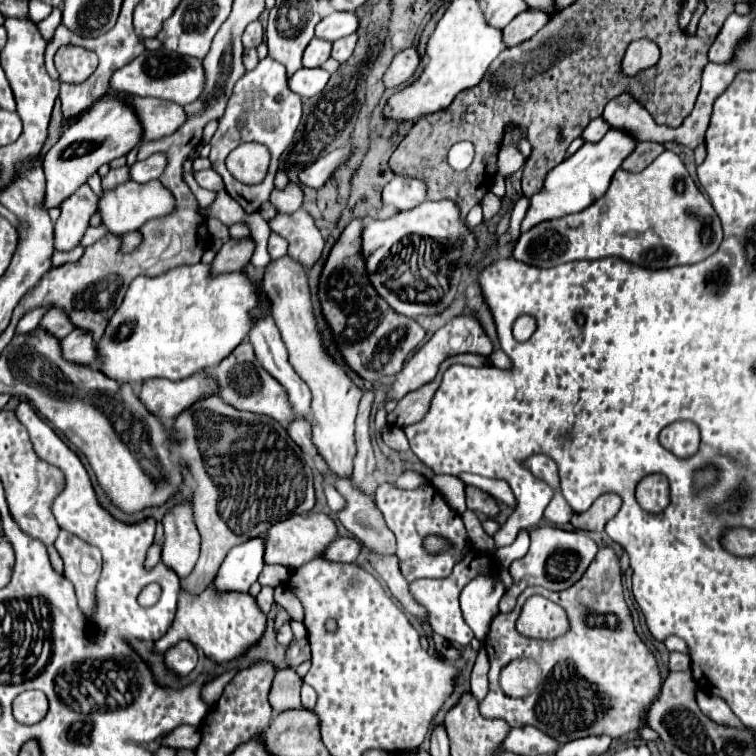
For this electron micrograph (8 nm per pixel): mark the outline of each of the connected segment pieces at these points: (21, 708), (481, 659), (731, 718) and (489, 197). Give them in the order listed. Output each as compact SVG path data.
M25 691L13 701L13 717L23 725L41 721L47 713L47 697L43 691Z
M482 646L470 674L470 690L478 702L481 702L488 692L489 667L488 655L485 647Z
M705 691L697 693L697 705L699 709L713 721L727 725L727 727L743 727L743 723L733 715L733 711L729 709L729 705L717 697L717 695L709 695Z
M487 193L481 201L481 207L483 207L483 221L491 219L493 215L497 215L501 211L501 205L503 205L503 197L497 197L493 193Z

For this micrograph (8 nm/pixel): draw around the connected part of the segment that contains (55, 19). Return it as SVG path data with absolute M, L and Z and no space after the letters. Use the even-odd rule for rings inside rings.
M54 7L49 17L37 24L37 27L42 35L42 37L47 41L51 41L53 33L57 26L61 23L62 11Z

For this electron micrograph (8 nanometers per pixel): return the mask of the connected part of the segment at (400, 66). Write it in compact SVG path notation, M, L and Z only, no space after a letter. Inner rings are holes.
M409 47L409 49L397 53L395 59L393 59L393 63L389 65L385 77L383 77L385 85L387 87L399 87L401 83L409 81L413 77L413 73L417 71L419 61L421 61L421 57L419 57L419 53L417 53L415 47Z

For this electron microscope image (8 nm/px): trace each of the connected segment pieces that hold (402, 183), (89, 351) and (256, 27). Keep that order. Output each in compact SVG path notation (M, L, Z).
M395 177L383 189L383 203L393 205L397 211L413 209L427 199L427 183L413 177Z
M75 329L73 333L69 333L65 339L61 339L61 347L63 347L65 359L79 365L95 365L95 361L99 359L93 333L85 329Z
M253 21L251 25L247 25L245 33L243 33L243 47L251 49L251 47L259 47L263 41L263 27L259 21Z

